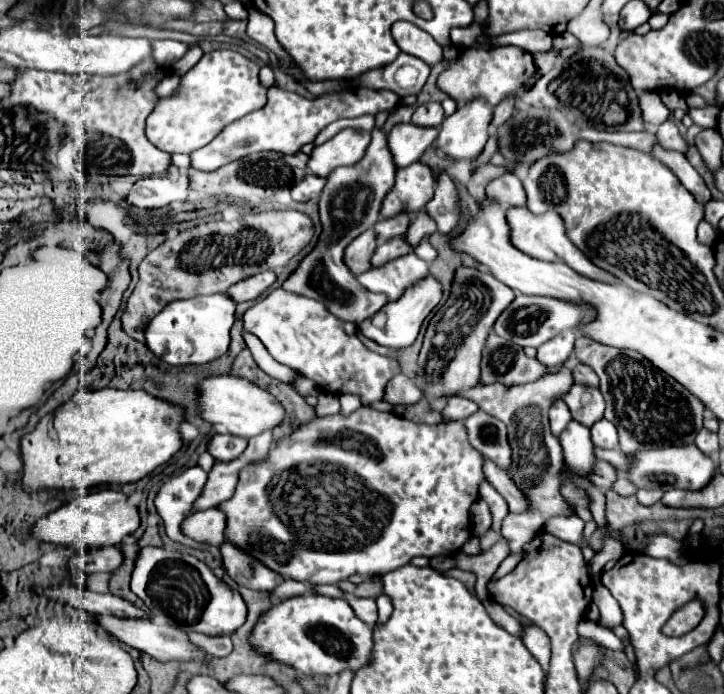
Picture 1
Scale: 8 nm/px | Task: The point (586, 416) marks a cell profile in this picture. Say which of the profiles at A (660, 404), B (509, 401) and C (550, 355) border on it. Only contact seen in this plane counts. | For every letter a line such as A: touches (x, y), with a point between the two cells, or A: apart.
A: touches (604, 400)
B: touches (568, 389)
C: apart

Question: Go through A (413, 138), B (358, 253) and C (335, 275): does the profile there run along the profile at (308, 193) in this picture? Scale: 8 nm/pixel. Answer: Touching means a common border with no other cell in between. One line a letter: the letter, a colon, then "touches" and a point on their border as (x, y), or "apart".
A: apart
B: apart
C: touches (322, 189)

